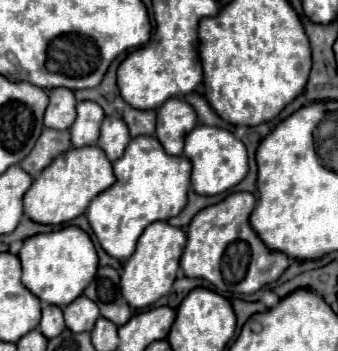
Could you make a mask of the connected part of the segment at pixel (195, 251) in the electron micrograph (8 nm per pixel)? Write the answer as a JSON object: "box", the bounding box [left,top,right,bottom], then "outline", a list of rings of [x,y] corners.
{"box":[181,192,289,294],"outline":[[[233,192],[223,202],[201,210],[189,224],[187,246],[181,256],[181,268],[187,278],[203,278],[219,292],[253,294],[265,284],[275,282],[287,268],[289,258],[281,252],[271,252],[249,226],[249,216],[255,208],[251,192]]]}

